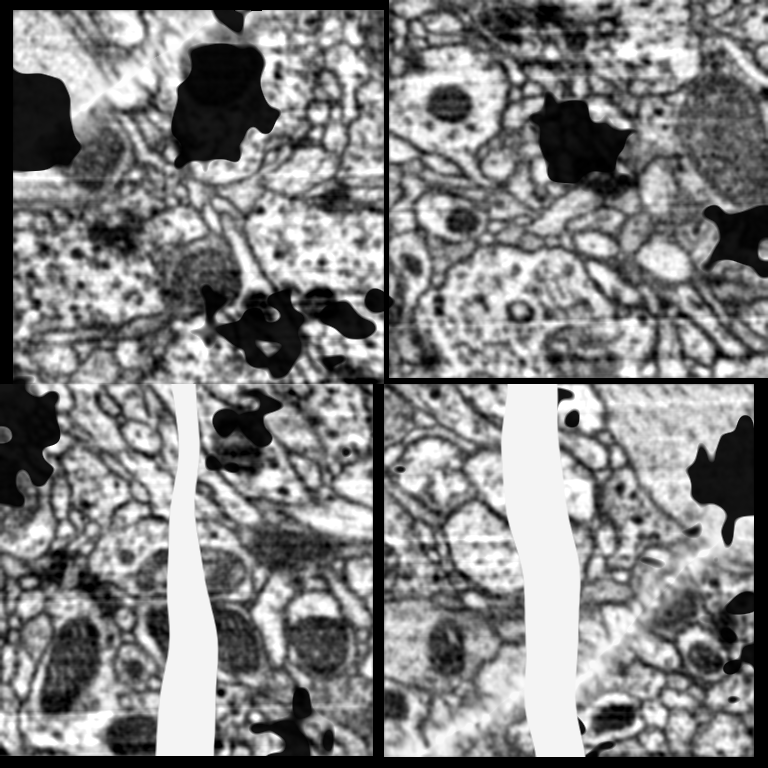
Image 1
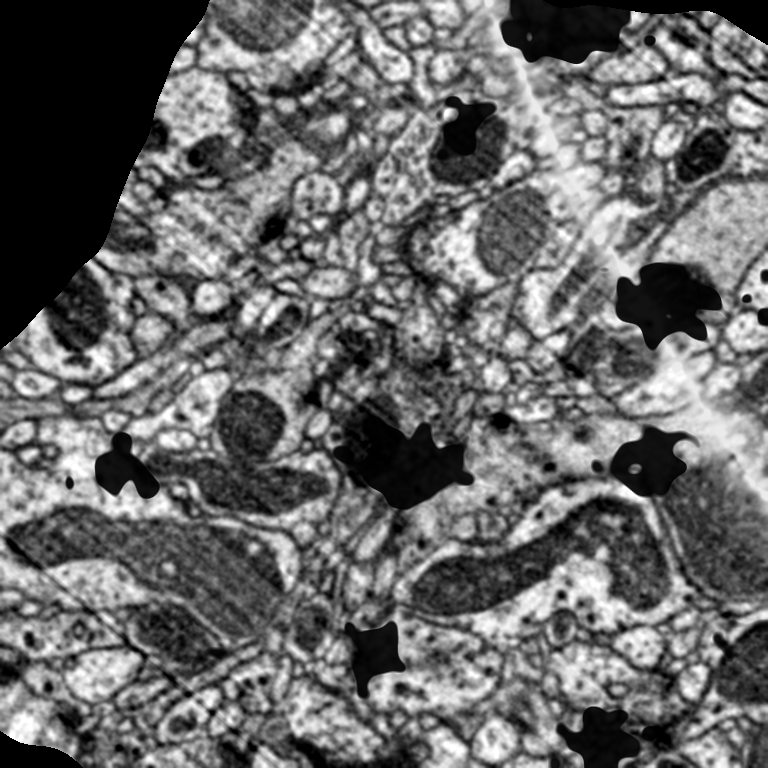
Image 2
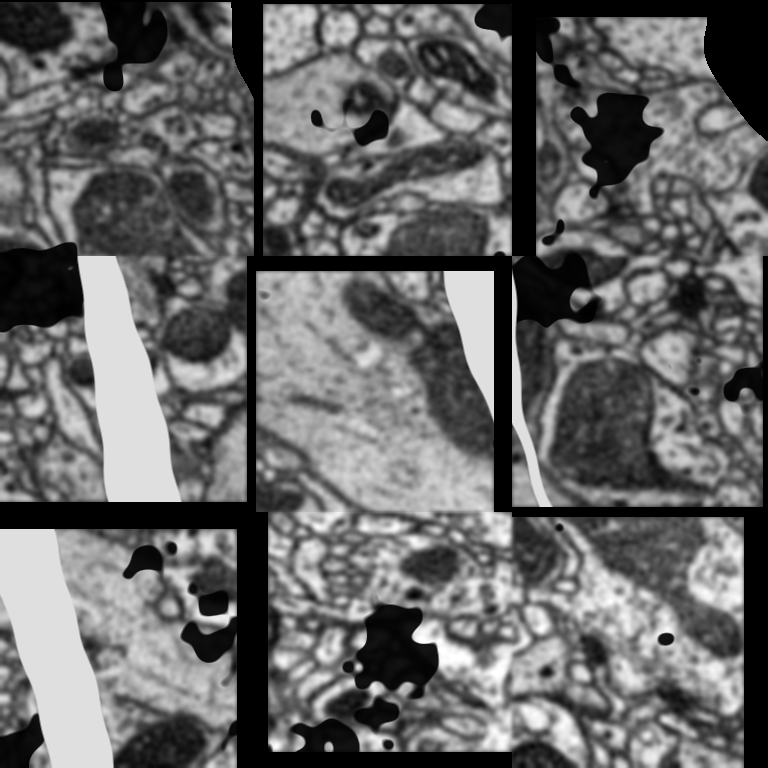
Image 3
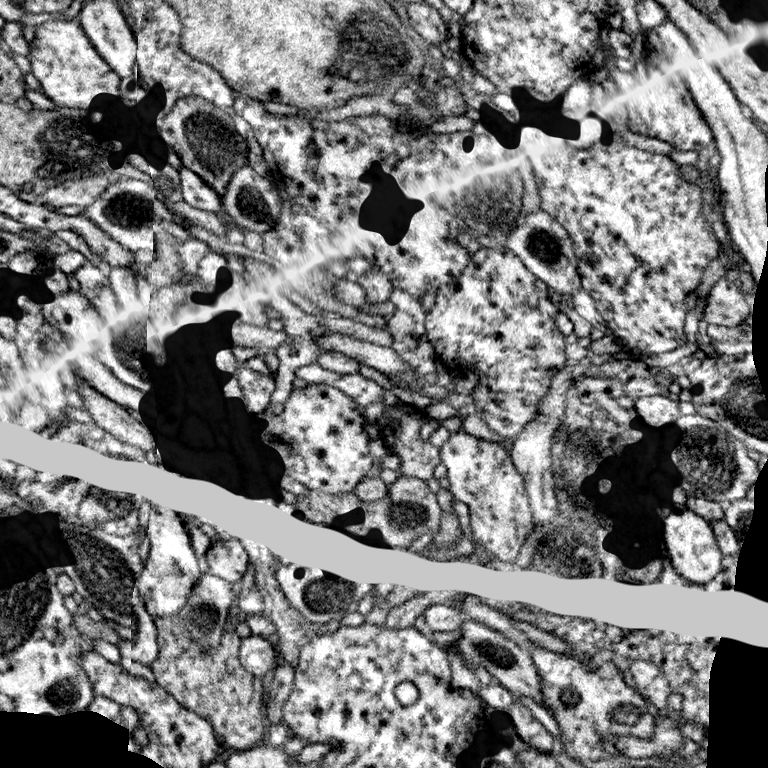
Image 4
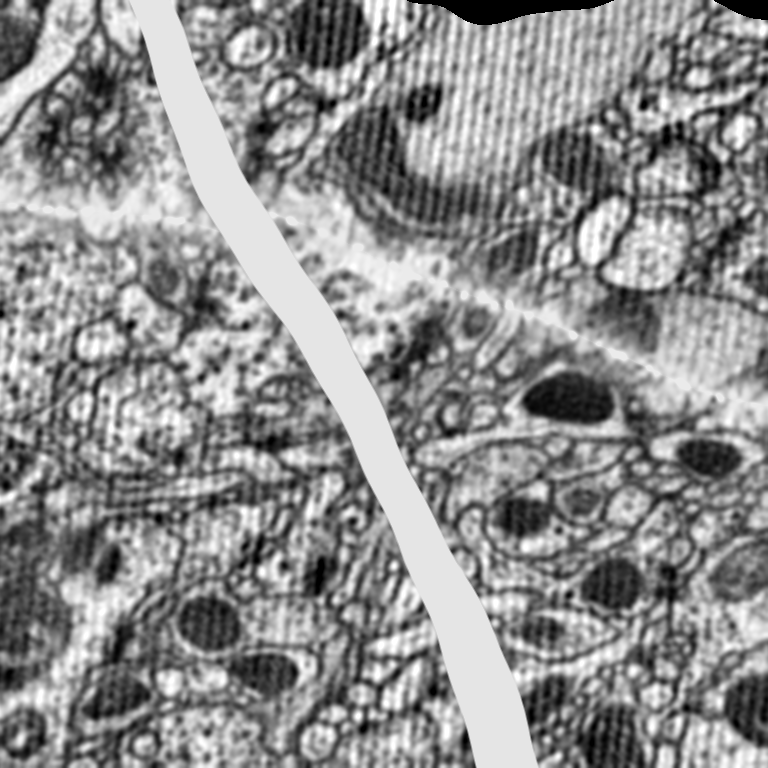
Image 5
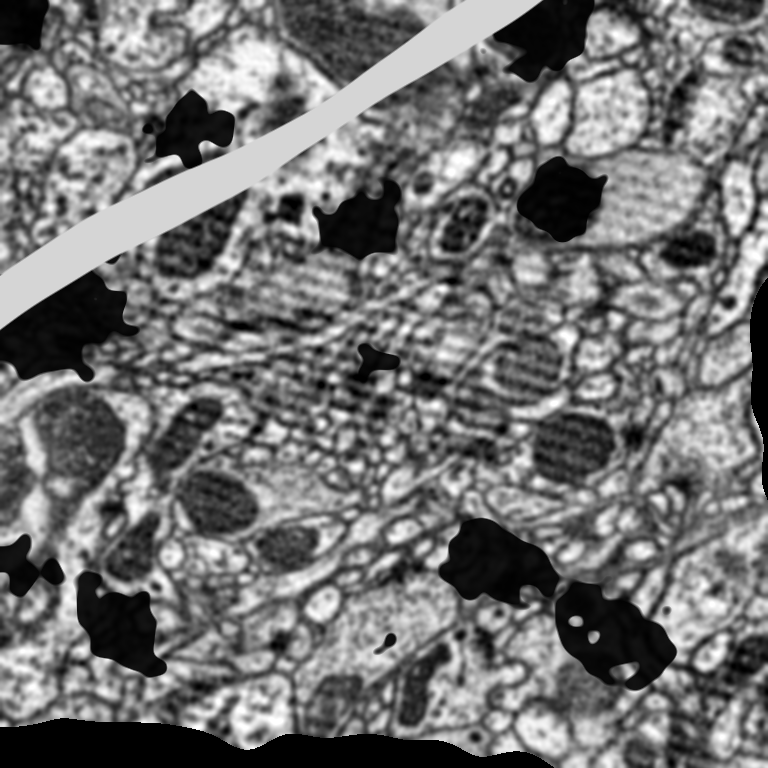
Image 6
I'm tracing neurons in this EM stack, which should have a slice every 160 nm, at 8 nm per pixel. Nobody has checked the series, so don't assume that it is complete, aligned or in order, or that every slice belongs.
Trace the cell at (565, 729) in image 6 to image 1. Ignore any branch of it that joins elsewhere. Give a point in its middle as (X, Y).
(70, 708)

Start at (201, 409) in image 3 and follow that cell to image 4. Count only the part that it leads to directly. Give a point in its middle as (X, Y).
(256, 655)

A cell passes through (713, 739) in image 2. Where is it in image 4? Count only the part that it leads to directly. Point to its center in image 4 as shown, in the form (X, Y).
(545, 24)

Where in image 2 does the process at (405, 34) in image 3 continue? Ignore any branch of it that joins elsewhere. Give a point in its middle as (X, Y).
(672, 385)

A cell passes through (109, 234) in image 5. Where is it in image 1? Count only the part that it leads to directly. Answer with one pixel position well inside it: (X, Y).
(305, 167)

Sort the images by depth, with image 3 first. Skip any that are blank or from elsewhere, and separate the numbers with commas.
3, 2, 6, 5, 4, 1

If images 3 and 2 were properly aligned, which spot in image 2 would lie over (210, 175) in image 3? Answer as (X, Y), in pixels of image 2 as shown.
(200, 673)

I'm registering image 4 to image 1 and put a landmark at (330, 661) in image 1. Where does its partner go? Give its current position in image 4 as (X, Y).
(210, 650)

